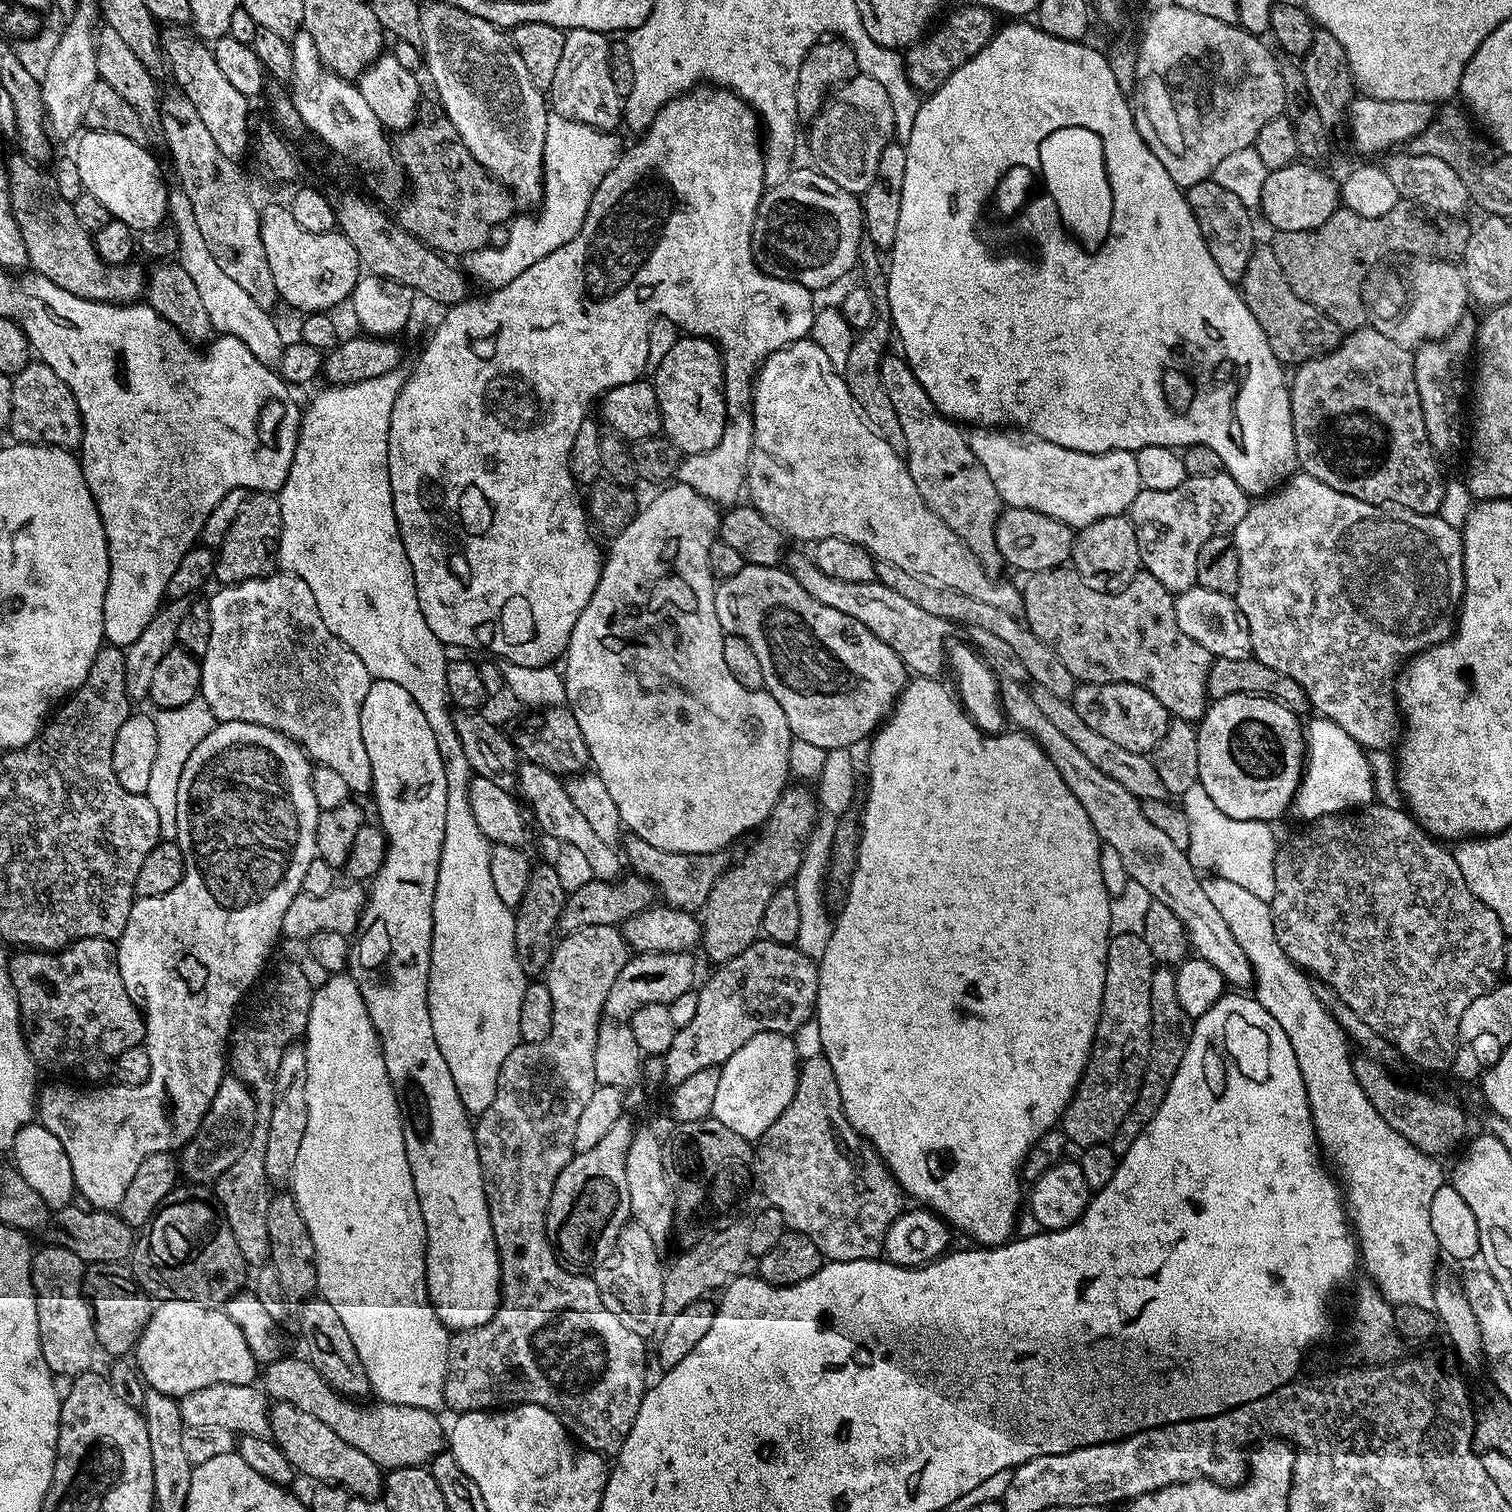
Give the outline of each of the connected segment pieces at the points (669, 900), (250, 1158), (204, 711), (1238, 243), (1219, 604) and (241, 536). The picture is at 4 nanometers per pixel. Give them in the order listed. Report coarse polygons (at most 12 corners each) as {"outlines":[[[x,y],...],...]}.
{"outlines":[[[629,835],[623,855],[670,908],[701,911],[729,853],[658,850]],[[267,1127],[214,1181],[250,1266],[270,1260]],[[199,698],[157,711],[146,795],[161,840],[178,826],[178,782],[218,721]],[[1211,178],[1187,188],[1222,278],[1239,282],[1253,213]],[[1197,586],[1172,609],[1212,657],[1252,656],[1248,623],[1229,593]],[[252,492],[214,552],[217,585],[273,575],[279,495]]]}

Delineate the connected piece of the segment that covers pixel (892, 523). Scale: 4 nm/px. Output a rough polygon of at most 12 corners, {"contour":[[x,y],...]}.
{"contour":[[811,338],[752,386],[746,485],[791,539],[1019,613]]}

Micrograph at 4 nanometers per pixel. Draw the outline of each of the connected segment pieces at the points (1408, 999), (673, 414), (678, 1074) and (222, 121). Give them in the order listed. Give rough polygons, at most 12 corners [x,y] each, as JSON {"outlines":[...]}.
{"outlines":[[[1403,807],[1274,862],[1295,967],[1428,1072],[1505,975],[1498,914]],[[681,335],[650,383],[681,454],[718,446],[724,362]],[[758,938],[698,988],[665,1085],[814,1016],[820,969]],[[180,26],[160,46],[177,89],[218,150],[250,148],[249,97],[223,76],[211,47]]]}

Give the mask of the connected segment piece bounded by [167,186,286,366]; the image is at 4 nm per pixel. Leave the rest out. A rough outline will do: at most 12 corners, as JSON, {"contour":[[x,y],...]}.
{"contour":[[169,191],[178,263],[213,329],[279,365],[286,337],[214,262],[190,198]]}

